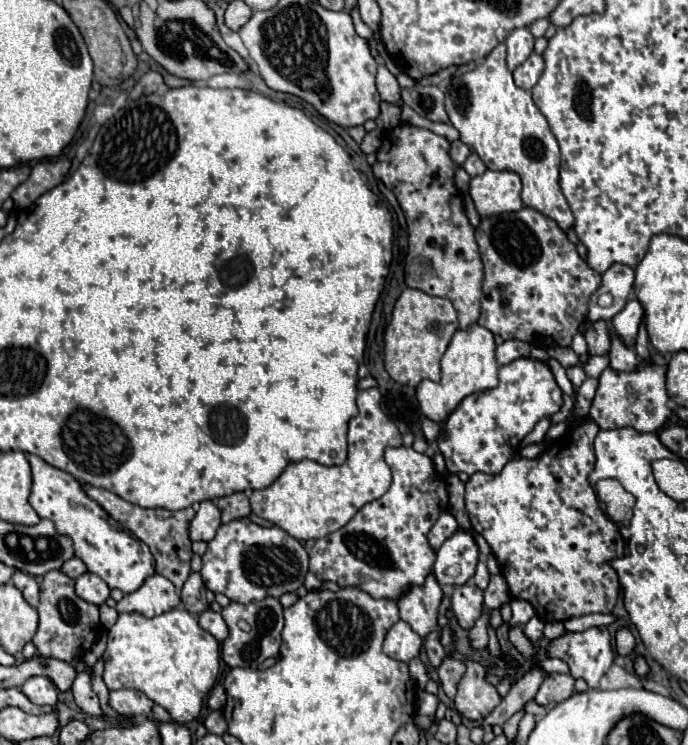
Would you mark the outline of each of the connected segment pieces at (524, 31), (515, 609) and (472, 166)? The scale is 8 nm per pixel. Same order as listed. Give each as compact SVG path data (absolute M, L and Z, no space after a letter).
M518 28L506 38L506 64L510 70L520 66L534 50L534 36L528 28Z
M514 598L510 602L510 606L512 606L512 622L514 624L526 624L536 614L532 604L528 604L526 600L520 600L520 598Z
M472 152L472 154L468 156L468 160L462 164L462 168L464 168L470 176L478 176L478 174L482 174L482 172L486 170L484 162L478 158L478 154L476 154L476 152Z

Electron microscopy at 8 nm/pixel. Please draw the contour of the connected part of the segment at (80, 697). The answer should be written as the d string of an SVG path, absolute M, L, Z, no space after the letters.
M82 672L74 678L72 694L74 694L74 702L80 706L80 710L84 710L90 716L104 716L104 712L98 704L98 696L94 694L92 686L90 686L90 676L86 672Z

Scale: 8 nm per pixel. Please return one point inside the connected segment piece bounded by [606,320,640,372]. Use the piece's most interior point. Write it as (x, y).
(623, 359)

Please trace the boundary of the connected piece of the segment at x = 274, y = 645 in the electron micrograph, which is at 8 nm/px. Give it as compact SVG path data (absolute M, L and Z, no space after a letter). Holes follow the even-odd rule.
M264 598L258 604L228 604L222 610L222 618L228 624L228 638L222 642L222 660L230 666L242 666L242 668L258 668L266 658L278 656L280 650L280 632L284 628L284 618L282 618L282 606L276 598ZM240 622L246 622L250 630L240 628Z

